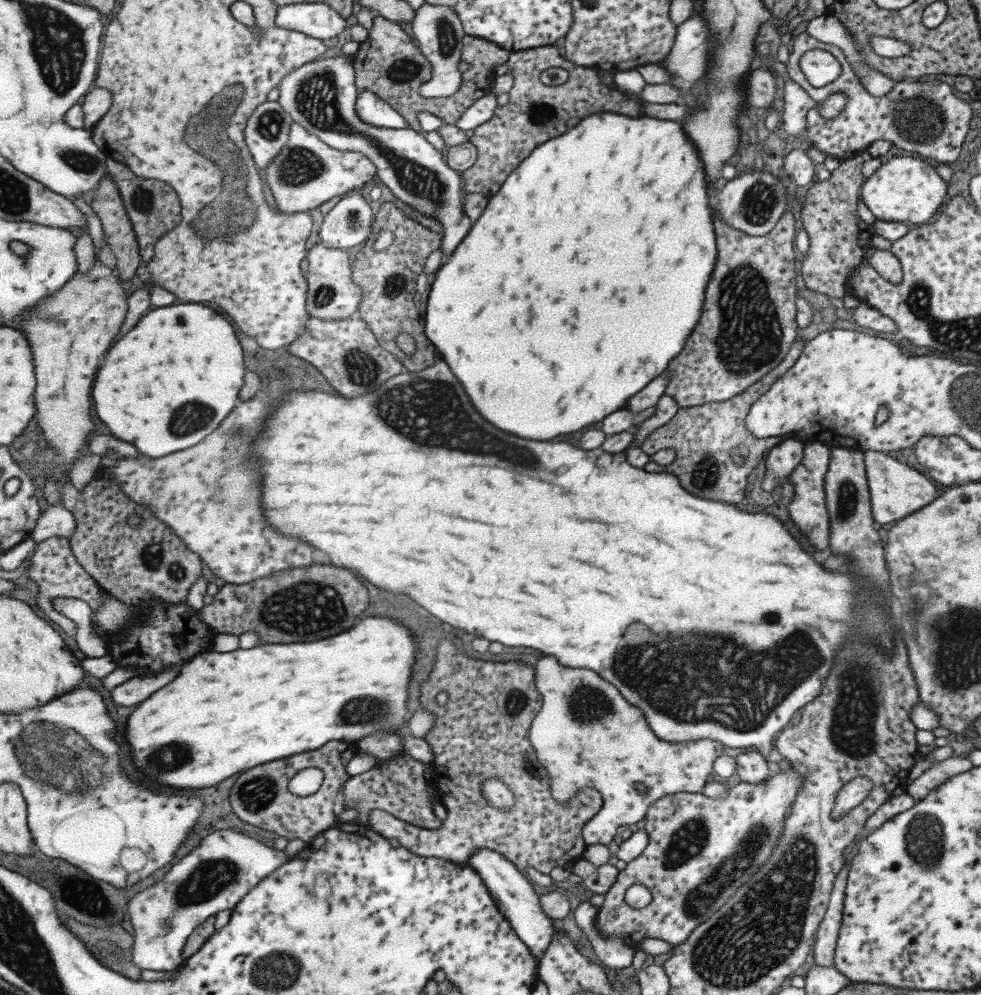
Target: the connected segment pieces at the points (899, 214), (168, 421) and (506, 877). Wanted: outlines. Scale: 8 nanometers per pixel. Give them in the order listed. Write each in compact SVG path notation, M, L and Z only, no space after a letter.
M892 157L880 163L871 176L864 179L859 198L868 208L869 217L885 222L927 223L933 218L943 198L947 184L937 176L935 169L917 157Z
M189 303L189 304L177 304L173 306L165 306L165 308L157 308L153 312L149 312L147 316L141 318L141 322L123 338L117 342L117 346L113 346L113 350L109 350L107 354L107 360L103 364L103 368L99 370L99 376L97 376L97 386L93 390L93 398L97 402L97 412L99 412L99 418L107 424L107 428L121 440L127 440L131 442L141 454L147 454L148 457L161 458L167 456L167 454L173 454L173 452L179 452L179 450L185 450L185 448L191 448L195 444L199 444L203 438L207 438L213 430L219 428L219 424L237 408L237 402L239 402L239 392L241 388L245 386L245 374L247 374L247 368L245 368L245 360L243 360L243 346L237 338L237 332L233 328L234 324L231 324L231 320L225 320L225 318L215 312L213 308L207 308L203 306L203 303Z
M487 848L474 849L466 865L480 875L497 910L504 915L517 938L529 949L533 958L540 959L557 930L551 925L552 919L543 914L539 896L533 891L528 880L521 875L521 871L515 869L509 861L505 861L498 852Z

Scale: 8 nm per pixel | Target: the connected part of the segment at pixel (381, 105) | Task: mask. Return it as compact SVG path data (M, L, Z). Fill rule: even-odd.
M370 90L360 93L356 102L357 111L365 123L375 127L407 129L407 120L391 107L386 100Z

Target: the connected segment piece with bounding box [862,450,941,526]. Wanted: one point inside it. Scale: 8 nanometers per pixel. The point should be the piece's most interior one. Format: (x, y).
(896, 490)

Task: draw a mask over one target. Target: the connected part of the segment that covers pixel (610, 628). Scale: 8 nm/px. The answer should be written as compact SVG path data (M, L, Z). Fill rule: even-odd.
M436 360L429 368L419 372L403 372L378 389L358 397L345 398L343 395L311 390L289 392L273 398L279 400L279 406L267 418L265 430L255 442L255 454L257 458L263 458L261 474L265 478L265 514L269 514L269 522L273 522L277 530L289 538L309 540L309 544L317 550L325 550L335 566L349 568L379 588L413 596L413 600L425 606L429 614L435 614L439 620L457 626L464 632L499 642L503 647L533 648L547 656L555 656L563 666L589 668L597 672L603 680L613 684L619 694L629 700L629 704L639 706L645 724L662 741L685 744L697 739L711 739L729 748L754 746L762 756L767 755L773 740L790 724L793 712L803 708L819 694L821 682L833 664L833 656L853 622L865 618L863 626L871 642L885 650L891 646L891 614L883 610L881 620L881 608L873 602L869 602L865 610L859 610L861 602L857 602L857 592L861 588L855 586L855 580L851 580L845 572L835 576L825 572L774 515L764 512L747 514L746 509L741 512L729 506L727 501L723 504L721 500L697 498L689 494L672 474L662 471L650 473L631 466L625 460L625 451L606 453L601 447L597 447L597 450L581 450L565 442L537 442L505 434L475 412L461 384L455 380L455 375L443 360ZM635 622L647 628L649 634L645 634L645 640L623 638L625 630L629 630L629 626Z

